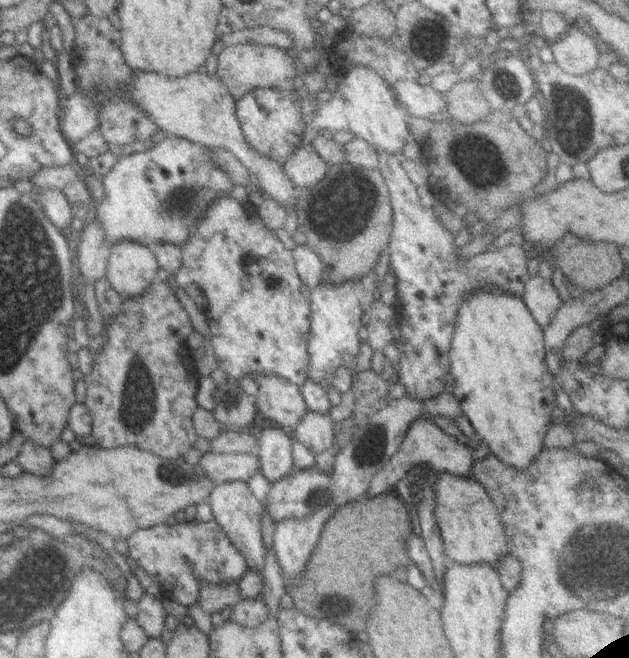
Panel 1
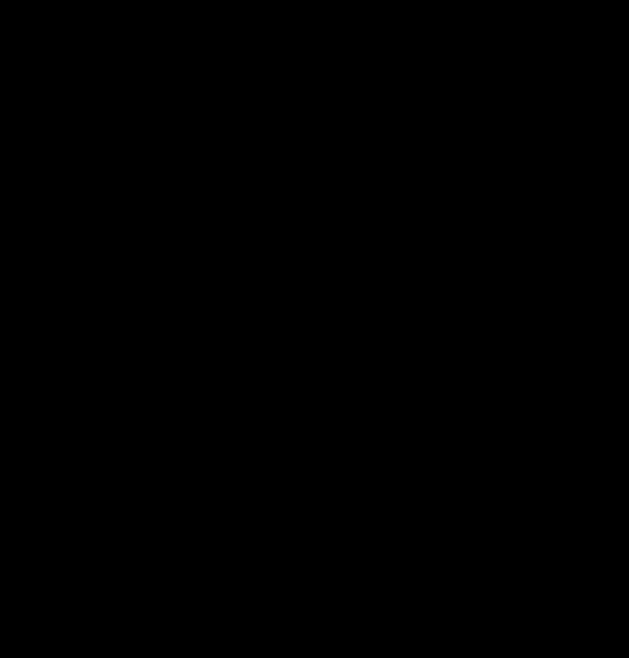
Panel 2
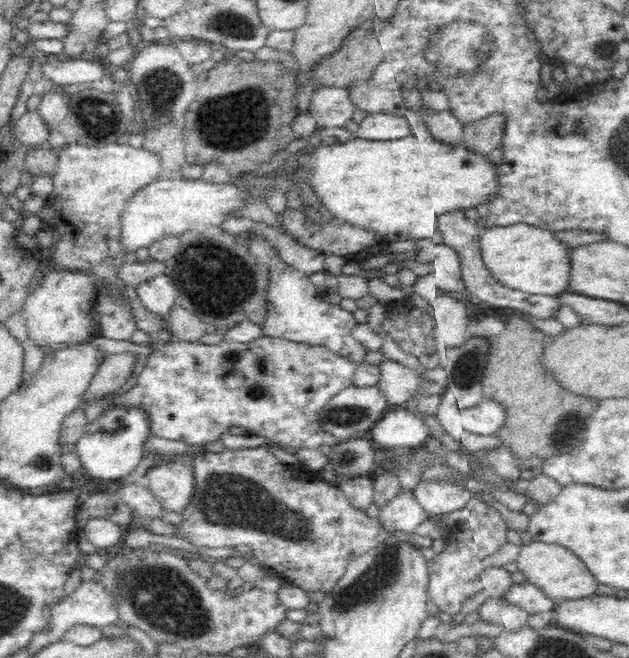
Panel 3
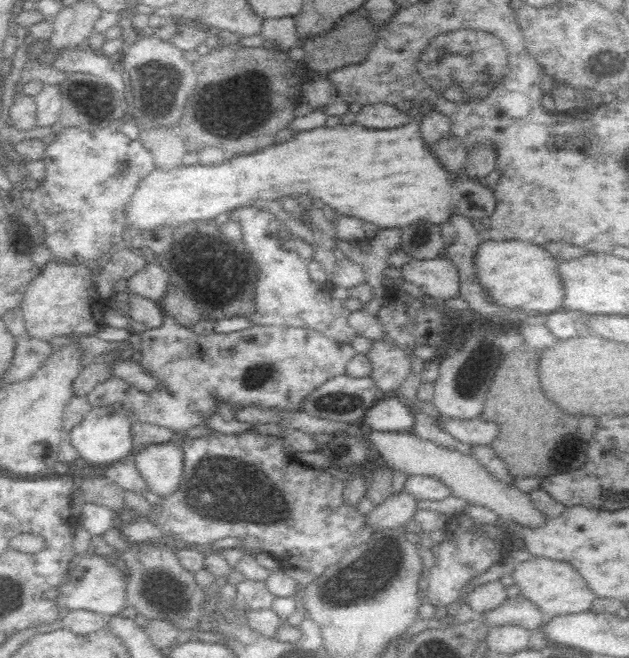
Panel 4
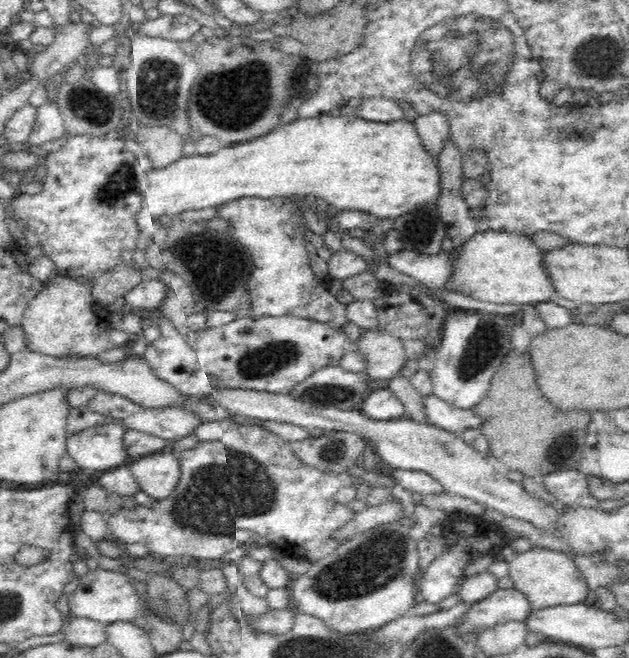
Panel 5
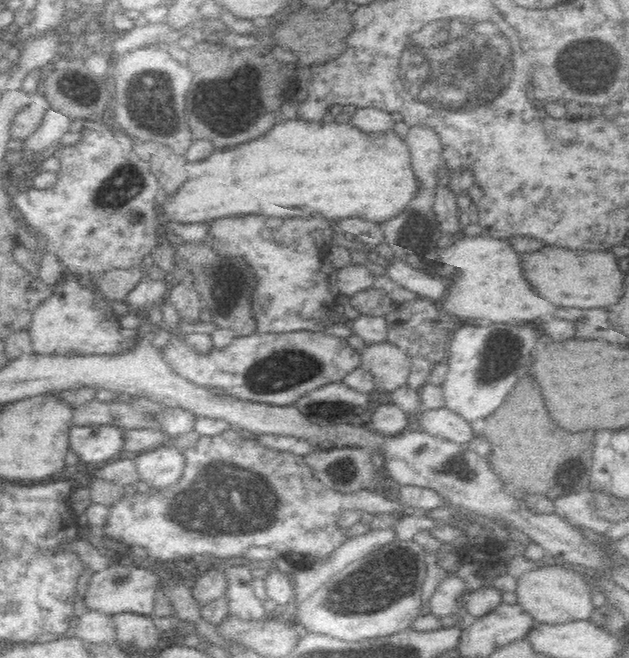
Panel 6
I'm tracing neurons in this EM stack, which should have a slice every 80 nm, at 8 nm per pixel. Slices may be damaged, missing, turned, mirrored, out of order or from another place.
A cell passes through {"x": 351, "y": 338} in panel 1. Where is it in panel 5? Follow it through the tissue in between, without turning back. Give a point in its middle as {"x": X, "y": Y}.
{"x": 283, "y": 284}

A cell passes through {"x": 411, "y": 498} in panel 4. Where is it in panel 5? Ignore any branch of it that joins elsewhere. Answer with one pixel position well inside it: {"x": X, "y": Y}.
{"x": 393, "y": 511}

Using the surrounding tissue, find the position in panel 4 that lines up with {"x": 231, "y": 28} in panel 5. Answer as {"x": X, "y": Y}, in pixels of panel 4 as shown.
{"x": 232, "y": 38}

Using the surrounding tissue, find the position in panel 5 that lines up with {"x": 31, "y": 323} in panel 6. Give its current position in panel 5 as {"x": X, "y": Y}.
{"x": 22, "y": 328}

